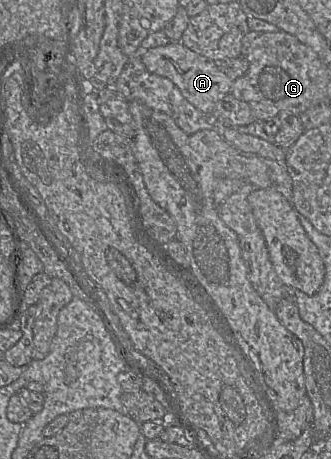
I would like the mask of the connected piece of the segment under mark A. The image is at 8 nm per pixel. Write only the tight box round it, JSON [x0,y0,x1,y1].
[138,42,233,115]

